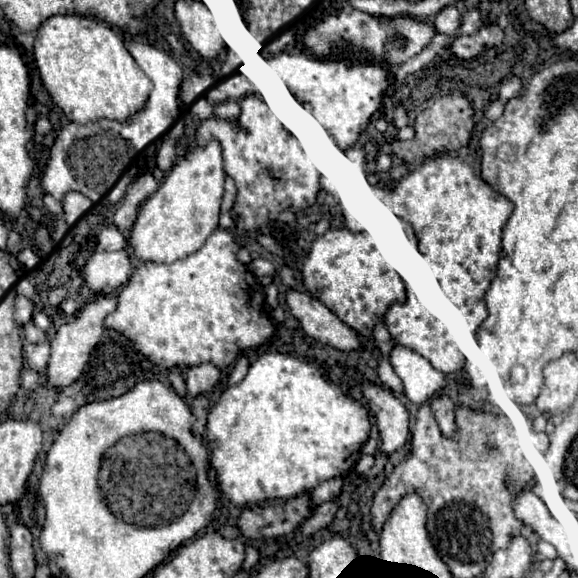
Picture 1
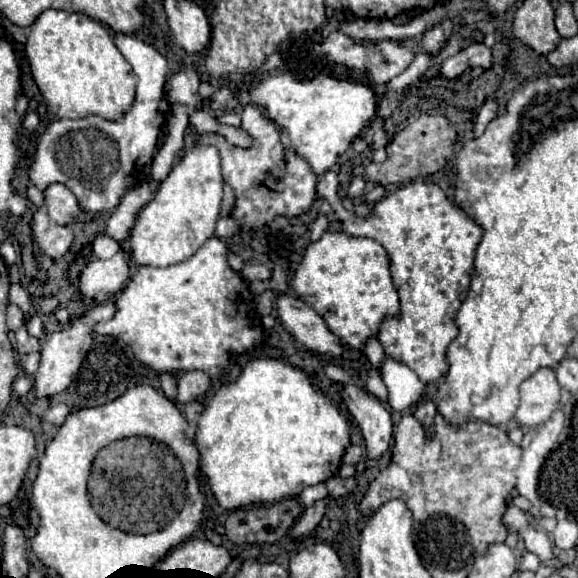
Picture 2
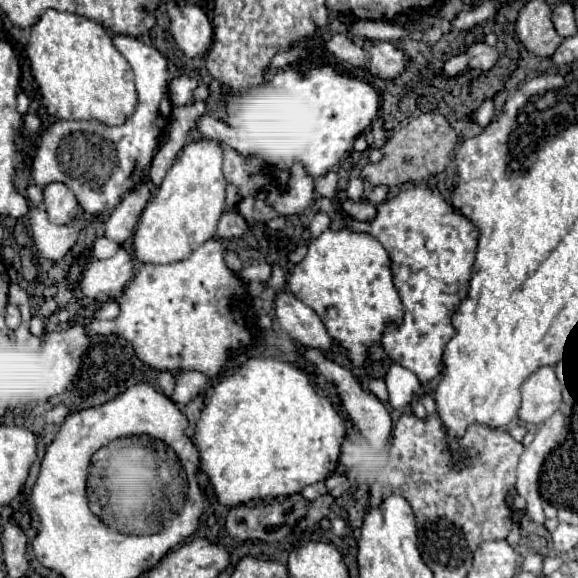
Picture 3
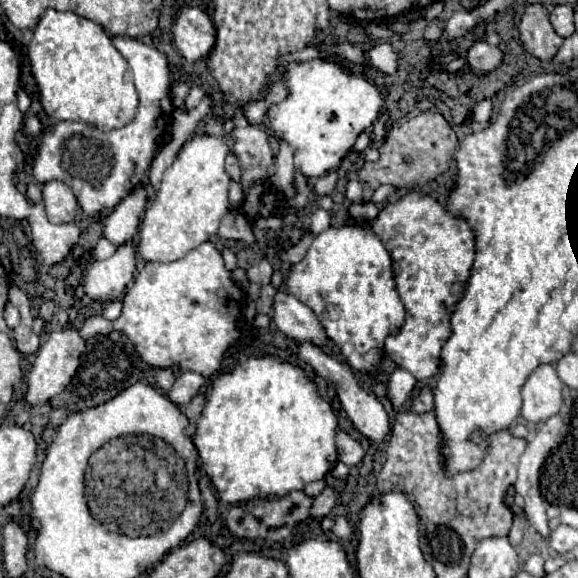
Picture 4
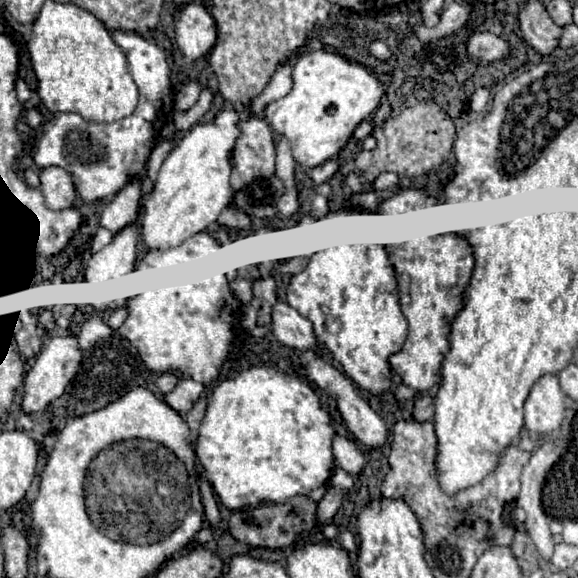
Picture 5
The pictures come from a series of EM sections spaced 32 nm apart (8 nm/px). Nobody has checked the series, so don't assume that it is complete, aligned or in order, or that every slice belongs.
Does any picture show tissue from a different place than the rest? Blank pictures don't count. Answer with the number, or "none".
none

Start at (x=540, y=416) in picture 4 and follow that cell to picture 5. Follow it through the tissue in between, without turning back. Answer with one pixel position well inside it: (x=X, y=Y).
(x=544, y=408)

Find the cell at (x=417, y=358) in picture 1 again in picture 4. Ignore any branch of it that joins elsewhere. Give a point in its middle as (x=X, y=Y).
(x=401, y=385)

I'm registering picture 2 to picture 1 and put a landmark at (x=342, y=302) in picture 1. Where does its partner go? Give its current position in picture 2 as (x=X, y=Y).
(x=335, y=309)

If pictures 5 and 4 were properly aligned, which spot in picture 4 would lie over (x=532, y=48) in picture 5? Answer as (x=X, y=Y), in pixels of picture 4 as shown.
(x=533, y=58)

